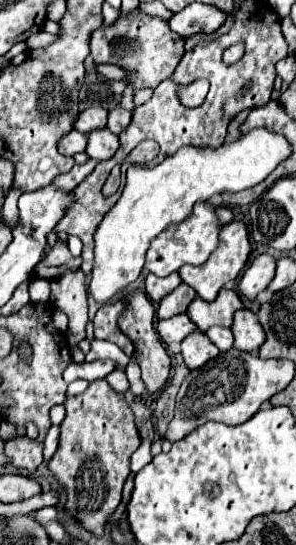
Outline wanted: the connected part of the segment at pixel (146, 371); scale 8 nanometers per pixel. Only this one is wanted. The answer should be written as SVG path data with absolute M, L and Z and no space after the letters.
M133 291L127 297L127 301L129 301L129 309L123 313L123 317L119 321L119 327L123 329L123 333L129 339L133 339L135 349L137 349L137 361L139 361L139 367L141 367L141 379L143 379L143 383L147 387L147 393L155 395L161 389L165 389L165 385L167 385L167 379L169 379L169 373L171 373L171 357L165 351L161 339L157 337L157 331L155 331L155 307L149 301L149 297L145 297L143 291Z

